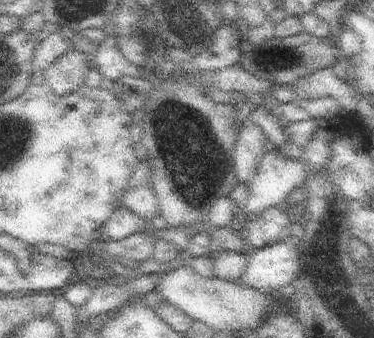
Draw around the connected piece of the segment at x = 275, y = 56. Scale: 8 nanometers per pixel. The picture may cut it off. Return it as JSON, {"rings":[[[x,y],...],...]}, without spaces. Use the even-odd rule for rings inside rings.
{"rings":[[[302,31],[300,35],[294,35],[294,37],[284,37],[284,39],[272,37],[272,39],[264,41],[262,45],[248,49],[246,53],[240,55],[238,65],[254,77],[272,79],[278,85],[292,85],[298,79],[312,75],[314,71],[322,71],[322,69],[332,67],[338,61],[336,57],[338,59],[342,57],[342,51],[338,45],[332,45],[328,39],[318,39],[318,37]]]}

